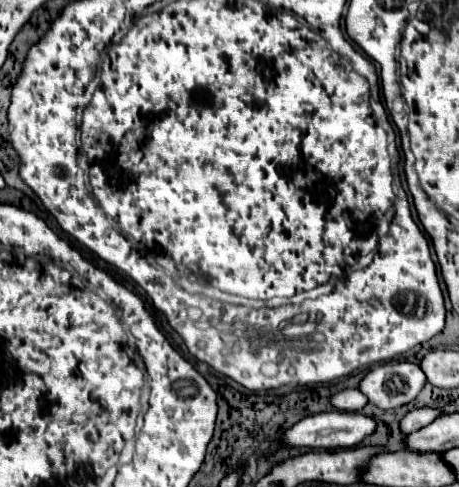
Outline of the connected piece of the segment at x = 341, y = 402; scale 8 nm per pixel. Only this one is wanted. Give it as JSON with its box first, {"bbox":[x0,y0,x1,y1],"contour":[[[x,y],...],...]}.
{"bbox":[331,389,369,411],"contour":[[[345,389],[337,395],[333,395],[331,403],[333,403],[333,407],[337,407],[341,411],[361,411],[369,403],[369,399],[359,389]]]}

